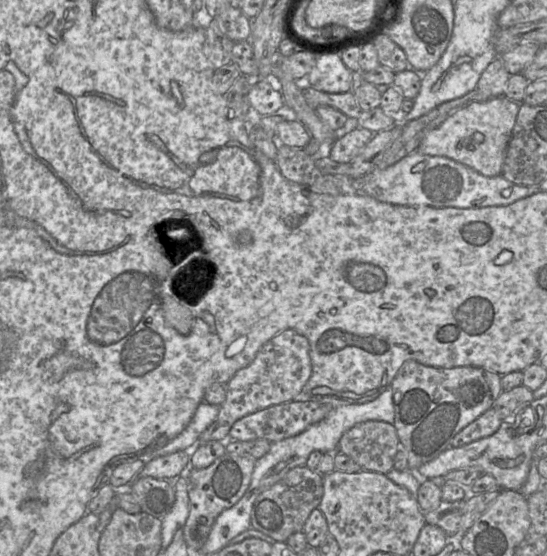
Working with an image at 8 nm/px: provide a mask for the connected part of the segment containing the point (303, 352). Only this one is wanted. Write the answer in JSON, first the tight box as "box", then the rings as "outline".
{"box":[198,329,312,444],"outline":[[[287,329],[270,339],[250,365],[239,370],[226,384],[226,399],[216,420],[200,435],[198,444],[210,441],[226,442],[233,424],[249,414],[270,406],[292,401],[311,376],[312,364],[307,338]]]}

